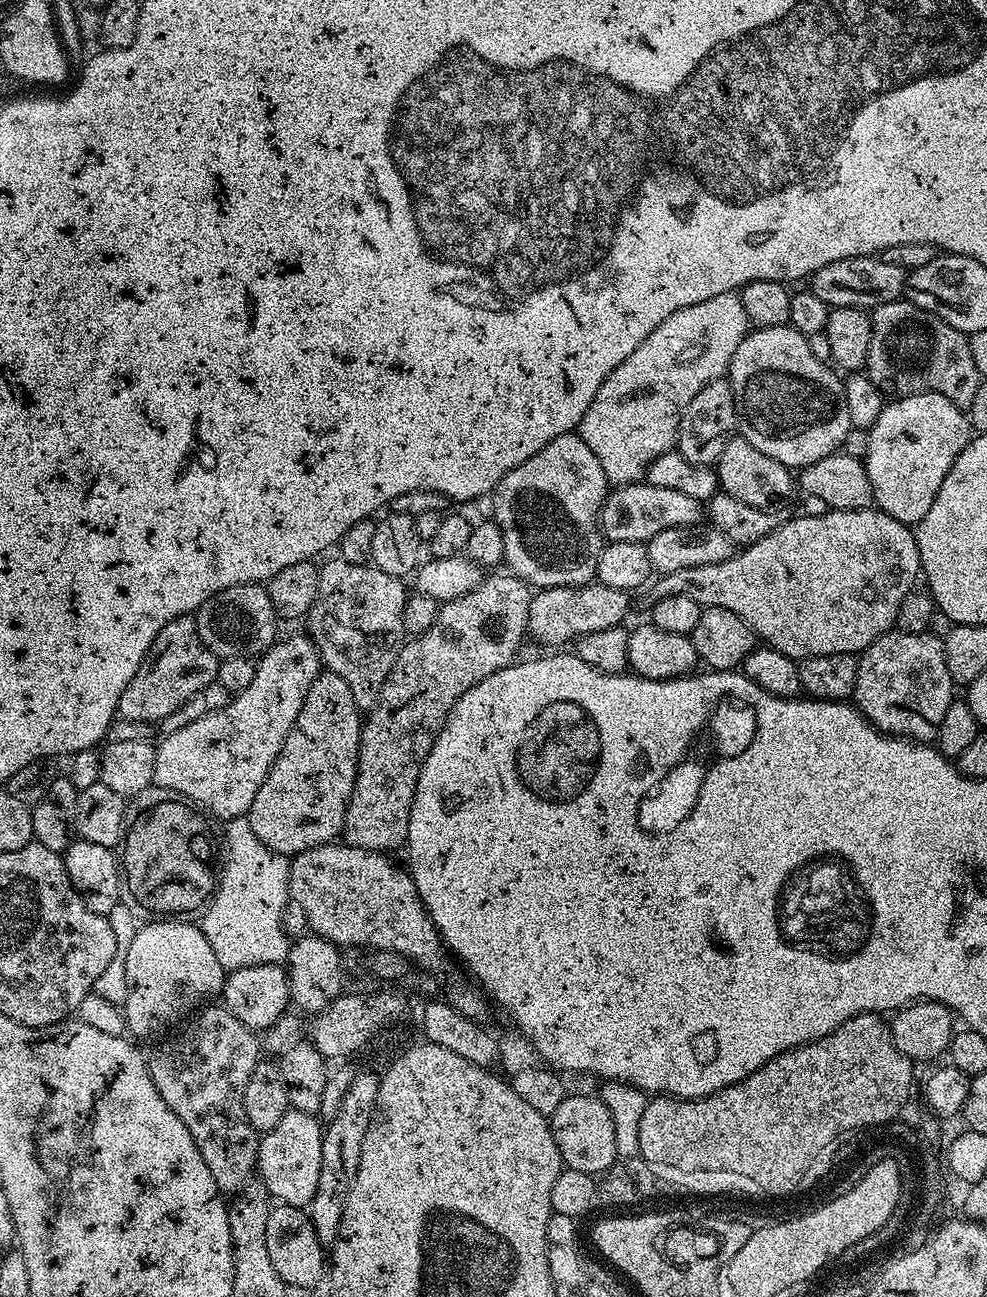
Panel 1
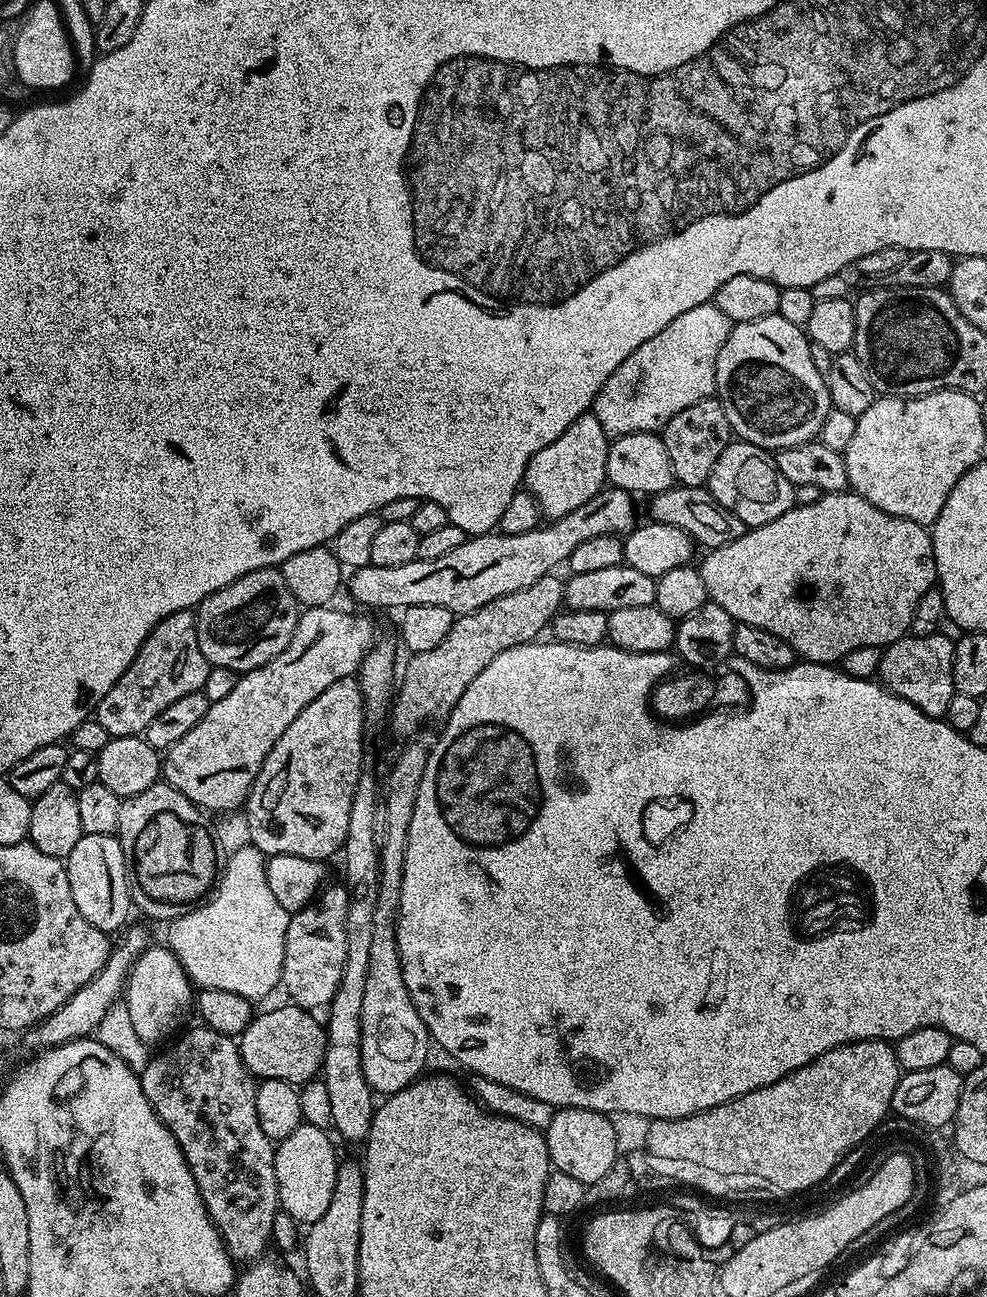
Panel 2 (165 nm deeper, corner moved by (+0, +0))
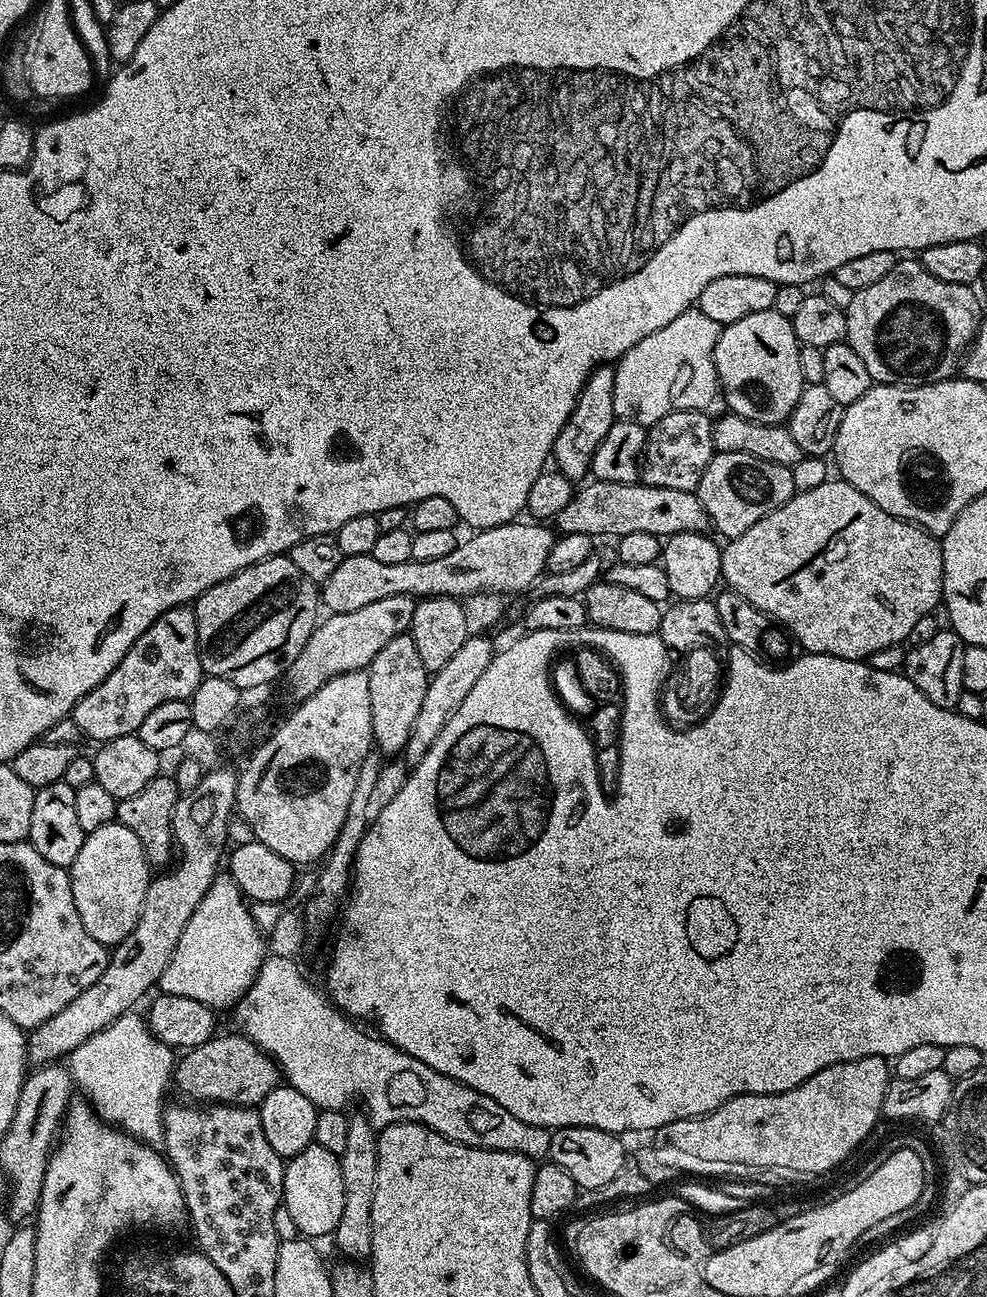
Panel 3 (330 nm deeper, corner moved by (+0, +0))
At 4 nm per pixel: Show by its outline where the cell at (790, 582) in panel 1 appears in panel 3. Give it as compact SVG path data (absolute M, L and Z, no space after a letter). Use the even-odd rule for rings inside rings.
M830 478L815 490L796 492L781 508L775 508L773 512L766 514L766 518L754 522L754 526L750 526L746 534L731 537L723 545L720 557L722 558L720 574L723 583L731 591L746 598L746 602L758 606L758 610L765 612L777 625L787 629L791 639L799 647L801 644L804 647L801 649L808 654L817 652L834 658L867 661L868 656L874 654L874 650L904 644L910 630L914 630L914 625L918 623L918 618L932 614L936 604L941 603L944 594L944 567L940 540L931 532L925 532L917 524L909 524L907 520L896 520L893 516L888 516L886 510L879 508L873 500L863 496L857 488L850 486L842 478Z

